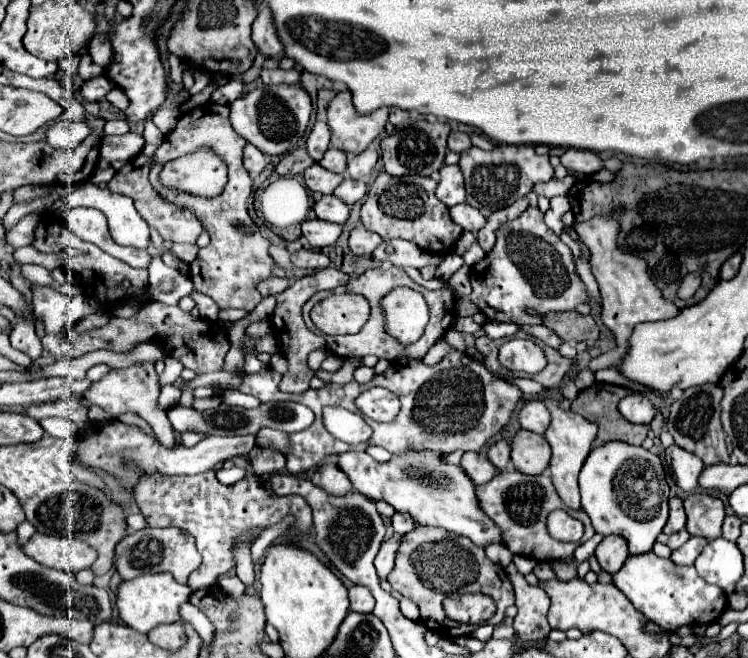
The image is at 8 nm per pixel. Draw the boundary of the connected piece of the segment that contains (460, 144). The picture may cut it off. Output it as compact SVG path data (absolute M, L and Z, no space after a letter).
M458 130L450 132L450 138L448 138L448 148L450 148L452 152L464 152L464 150L468 150L470 146L472 146L472 144L470 144L468 134L458 132Z

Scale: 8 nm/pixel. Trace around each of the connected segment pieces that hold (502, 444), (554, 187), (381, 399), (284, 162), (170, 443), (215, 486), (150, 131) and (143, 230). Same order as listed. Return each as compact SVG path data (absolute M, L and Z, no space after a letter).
M500 440L488 448L488 460L498 468L504 470L510 464L510 444L506 440Z
M566 176L566 178L562 178L562 180L550 180L550 182L538 182L536 186L534 186L534 192L538 194L538 196L546 196L546 198L552 198L552 196L556 196L556 194L566 194L570 188L572 188L572 184L574 184L574 178L572 176Z
M370 388L362 392L356 400L358 410L376 420L376 422L392 422L400 412L400 400L386 388Z
M298 148L298 150L286 154L280 160L280 164L276 166L276 172L280 176L298 176L298 174L302 174L312 164L314 164L314 160L308 156L308 152L304 148Z
M136 364L136 366L130 366L126 370L112 370L100 382L92 384L92 388L88 392L84 392L84 398L88 398L90 402L98 404L100 408L104 408L106 412L110 412L114 416L120 416L124 412L140 414L154 428L158 440L166 448L174 448L176 446L176 438L174 438L172 426L168 424L166 412L158 410L158 406L156 406L158 394L160 394L160 388L158 388L158 374L154 370L154 364Z
M214 470L196 474L196 476L160 476L150 474L142 476L134 488L134 498L146 514L150 526L156 528L180 528L196 538L198 552L202 554L202 564L196 572L190 574L188 586L194 590L208 588L214 580L234 568L232 546L236 536L244 534L252 526L268 528L282 520L288 512L296 516L296 524L292 528L292 536L308 534L312 526L312 510L302 496L270 496L264 486L262 478L256 478L252 472L246 474L244 480L224 486L218 482Z
M151 118L146 119L142 135L146 143L154 144L156 146L160 146L164 140L164 135L156 127Z
M86 182L86 184L80 184L76 188L72 188L66 196L62 196L60 200L56 200L52 204L52 212L64 212L72 206L92 206L96 210L100 210L106 218L108 218L108 226L110 226L110 234L112 238L122 244L122 246L134 246L134 248L146 248L150 244L150 232L148 232L148 224L146 220L136 212L134 208L134 202L132 198L126 198L126 196L120 196L120 194L114 194L110 192L108 188L98 188L96 184L92 182Z

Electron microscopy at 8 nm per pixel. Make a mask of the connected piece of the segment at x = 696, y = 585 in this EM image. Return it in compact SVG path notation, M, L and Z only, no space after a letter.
M654 552L644 556L630 556L624 568L614 574L614 584L630 598L630 602L648 620L664 630L678 630L682 626L714 624L726 610L726 592L704 582L694 566L676 566L668 558L658 558Z

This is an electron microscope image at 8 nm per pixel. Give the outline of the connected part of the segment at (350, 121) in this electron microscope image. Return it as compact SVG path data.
M348 90L334 96L328 106L328 126L332 130L332 146L360 154L384 130L388 122L388 108L374 110L372 114L358 114Z

